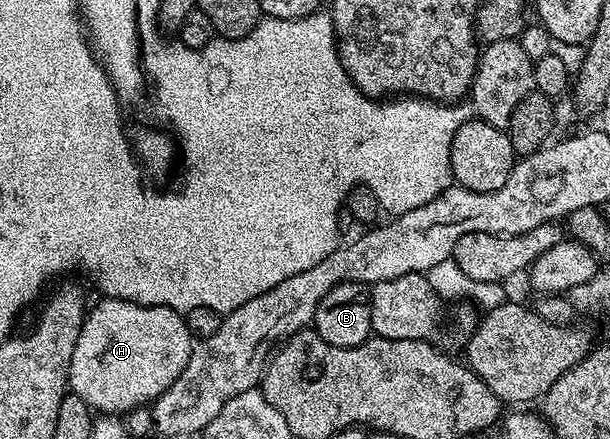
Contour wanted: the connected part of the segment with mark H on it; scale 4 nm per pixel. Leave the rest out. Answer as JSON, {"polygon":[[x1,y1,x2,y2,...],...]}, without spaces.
{"polygon":[[107,297,101,298,100,303,91,306,87,312,81,331,72,352,72,359,69,367,68,385,69,390,82,401,86,401,88,407,92,408,93,412,107,416,121,416,124,413,142,405,155,402,162,393,166,391,174,383,178,381,183,369,186,367,187,361,190,359,190,353,194,346,194,336,189,332,187,318,176,310,170,309,168,306,142,306,136,302,122,301,121,299,110,299]]}

